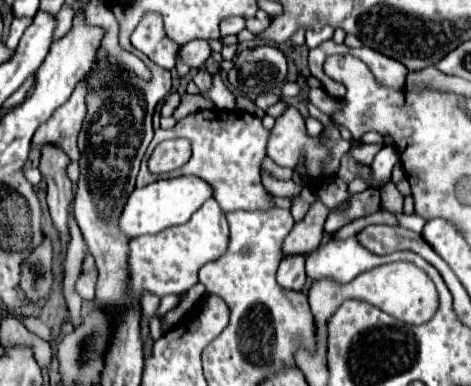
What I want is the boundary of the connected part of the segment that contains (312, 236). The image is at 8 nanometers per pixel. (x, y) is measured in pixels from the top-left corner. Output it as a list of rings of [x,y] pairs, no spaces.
[[[316,199],[302,221],[294,225],[290,235],[284,241],[284,255],[294,253],[312,253],[320,247],[322,233],[324,233],[324,221],[328,217],[328,207]]]

